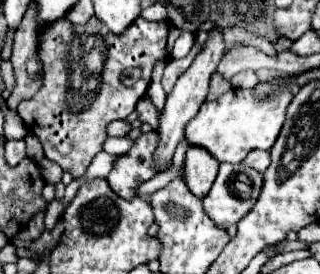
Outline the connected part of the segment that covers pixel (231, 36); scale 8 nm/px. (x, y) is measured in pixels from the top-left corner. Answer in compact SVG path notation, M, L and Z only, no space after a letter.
M223 28L223 34L225 34L227 50L229 50L235 42L245 42L245 44L251 44L251 46L263 50L263 52L269 54L269 56L277 56L275 46L273 46L271 42L263 40L263 38L257 36L257 34L251 34L251 32L247 32L247 30L239 30L239 28Z

